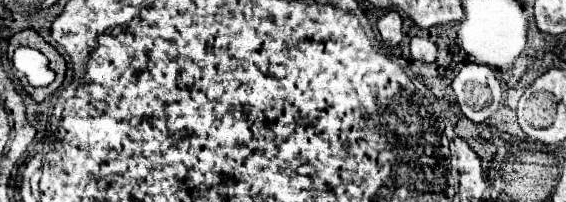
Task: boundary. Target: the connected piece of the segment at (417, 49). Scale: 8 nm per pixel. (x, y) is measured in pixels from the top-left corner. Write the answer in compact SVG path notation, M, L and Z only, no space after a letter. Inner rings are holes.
M412 38L410 52L412 52L412 60L422 60L422 62L434 62L438 54L436 44L432 44L426 38Z

